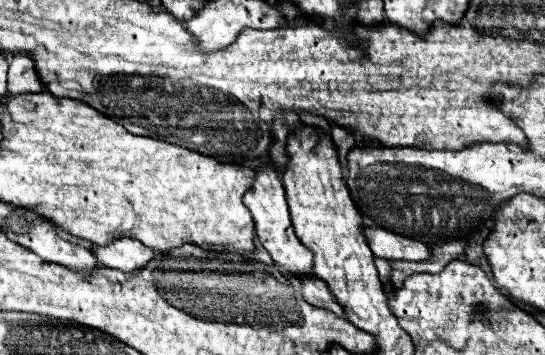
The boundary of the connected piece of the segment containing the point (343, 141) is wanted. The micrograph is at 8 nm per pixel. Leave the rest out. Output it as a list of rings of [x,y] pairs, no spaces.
[[[331,128],[331,138],[333,138],[333,144],[337,148],[337,154],[339,154],[339,160],[341,160],[341,168],[347,170],[349,168],[347,154],[349,154],[349,150],[355,148],[355,136],[351,132],[345,132],[343,128]]]

